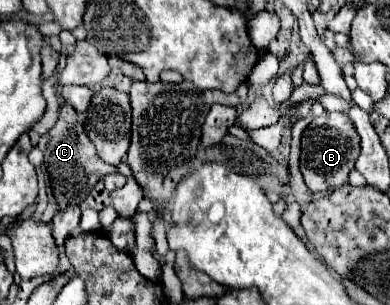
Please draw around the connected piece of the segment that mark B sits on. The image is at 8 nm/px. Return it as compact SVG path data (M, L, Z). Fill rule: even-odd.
M324 112L314 118L302 134L302 152L300 152L300 170L310 192L334 190L346 184L350 170L358 158L358 134L350 118L342 112Z

